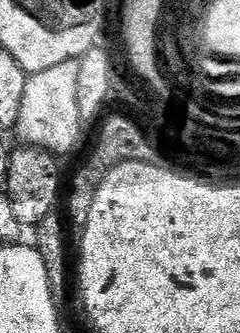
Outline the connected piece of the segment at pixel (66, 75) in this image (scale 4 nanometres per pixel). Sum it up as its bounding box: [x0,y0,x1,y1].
[16,61,84,155]

